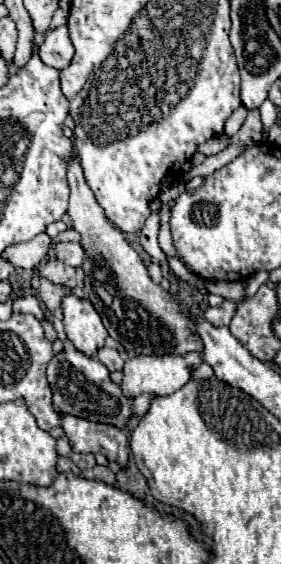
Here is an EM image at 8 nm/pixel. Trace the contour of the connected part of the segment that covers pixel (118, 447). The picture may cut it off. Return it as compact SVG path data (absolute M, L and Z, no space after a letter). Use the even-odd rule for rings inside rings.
M62 416L62 428L74 452L100 452L108 460L118 460L120 456L120 466L128 466L128 436L122 428L76 416Z

